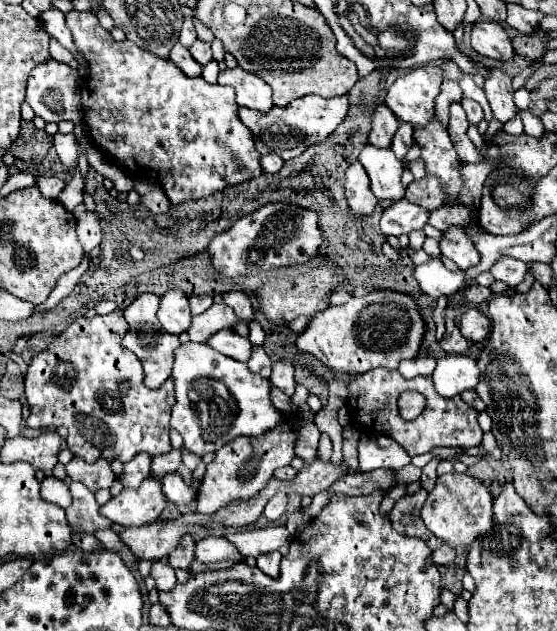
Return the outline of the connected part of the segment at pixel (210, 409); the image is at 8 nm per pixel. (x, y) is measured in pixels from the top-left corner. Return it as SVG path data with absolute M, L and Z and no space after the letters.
M197 342L181 344L175 350L175 366L171 376L175 378L175 396L177 396L177 402L173 406L171 426L177 428L179 434L183 436L185 448L197 456L217 452L223 444L227 444L237 436L257 436L263 430L275 426L275 422L279 422L281 418L279 410L269 400L269 380L259 374L253 374L247 368L247 364L227 358L225 354L219 354L207 344L197 344Z

